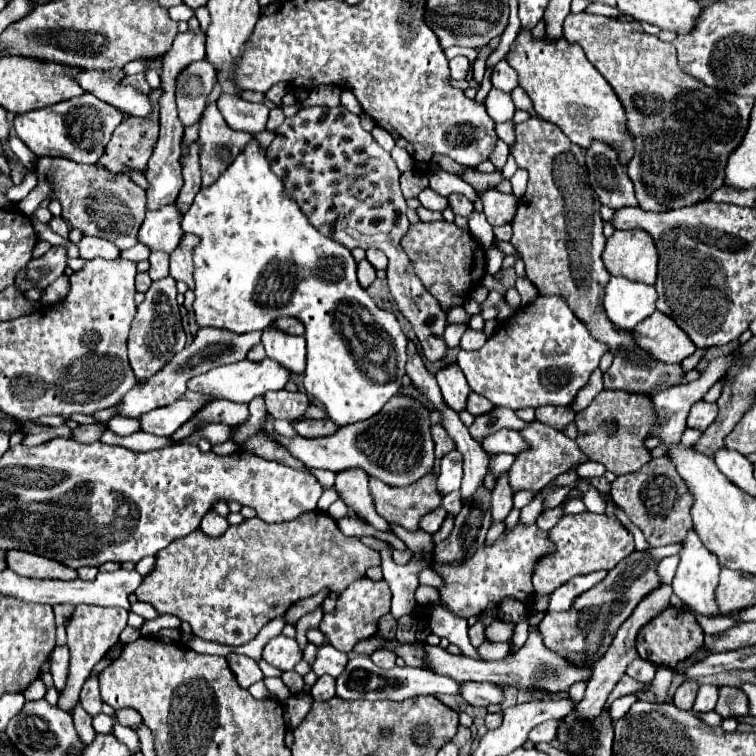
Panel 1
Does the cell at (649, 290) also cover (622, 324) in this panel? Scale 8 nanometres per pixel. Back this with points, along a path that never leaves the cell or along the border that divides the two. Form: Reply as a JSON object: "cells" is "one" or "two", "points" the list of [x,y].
{"cells":"one","points":[[620,311]]}

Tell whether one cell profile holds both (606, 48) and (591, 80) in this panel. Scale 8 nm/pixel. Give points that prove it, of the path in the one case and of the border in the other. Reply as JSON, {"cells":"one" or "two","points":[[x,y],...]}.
{"cells":"two","points":[[578,45],[583,48],[587,59],[607,80],[607,83],[611,85],[616,94]]}

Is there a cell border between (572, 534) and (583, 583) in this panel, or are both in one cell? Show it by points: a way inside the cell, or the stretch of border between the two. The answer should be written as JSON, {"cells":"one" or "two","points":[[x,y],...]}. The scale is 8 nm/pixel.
{"cells":"two","points":[[550,595],[559,587],[564,586],[565,583],[568,583],[569,579],[577,578],[579,575],[593,574],[593,571],[608,570]]}

